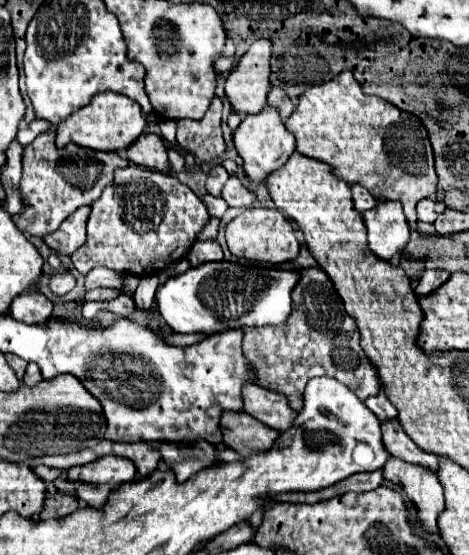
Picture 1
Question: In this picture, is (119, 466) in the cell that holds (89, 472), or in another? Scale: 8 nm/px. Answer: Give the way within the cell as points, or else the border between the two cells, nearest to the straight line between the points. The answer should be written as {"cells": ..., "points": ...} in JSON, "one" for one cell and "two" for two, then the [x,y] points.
{"cells":"one","points":[[115,465]]}

